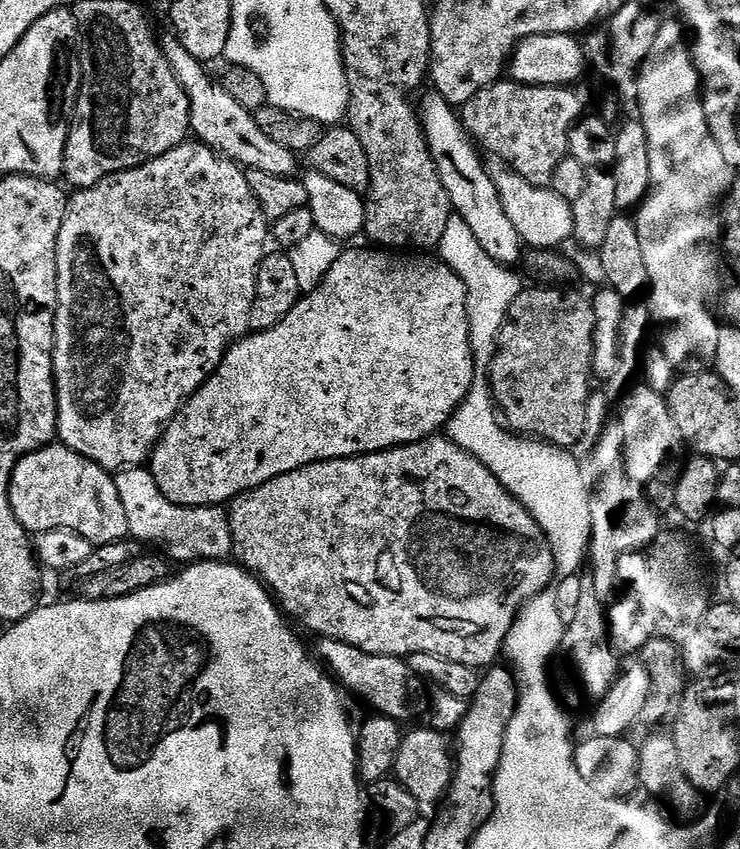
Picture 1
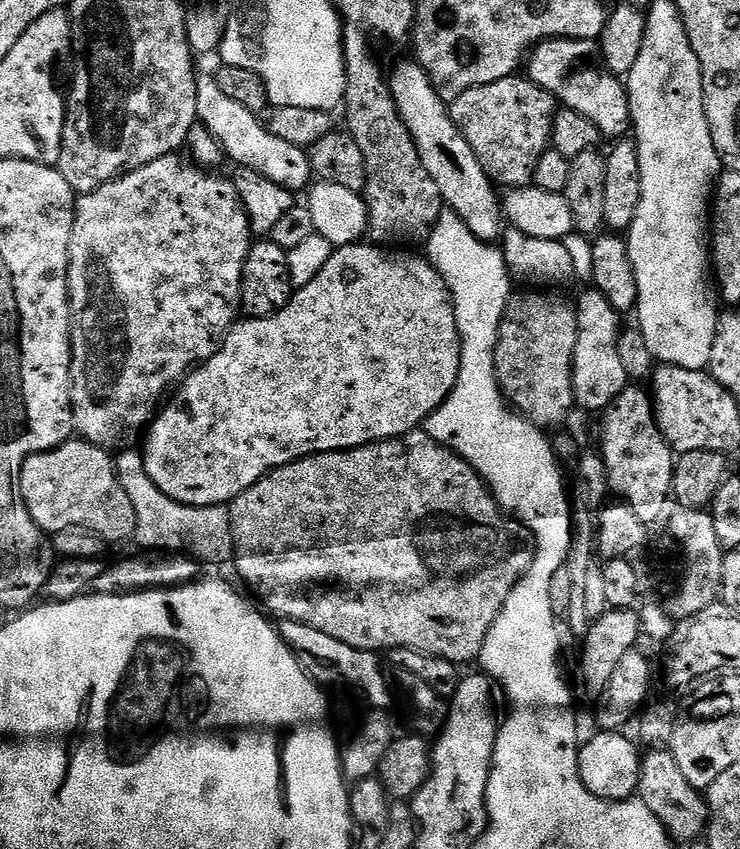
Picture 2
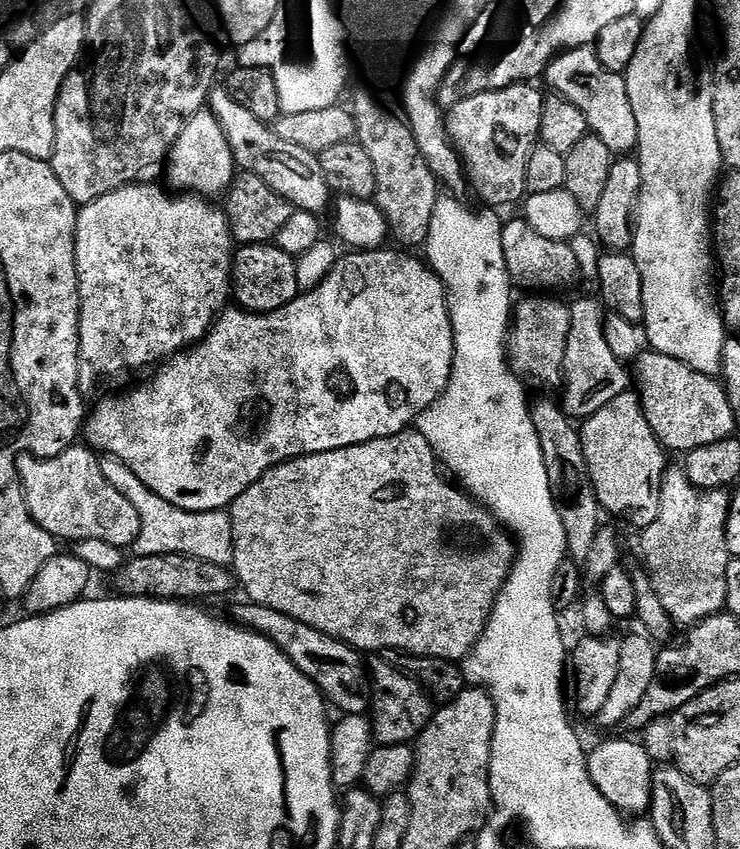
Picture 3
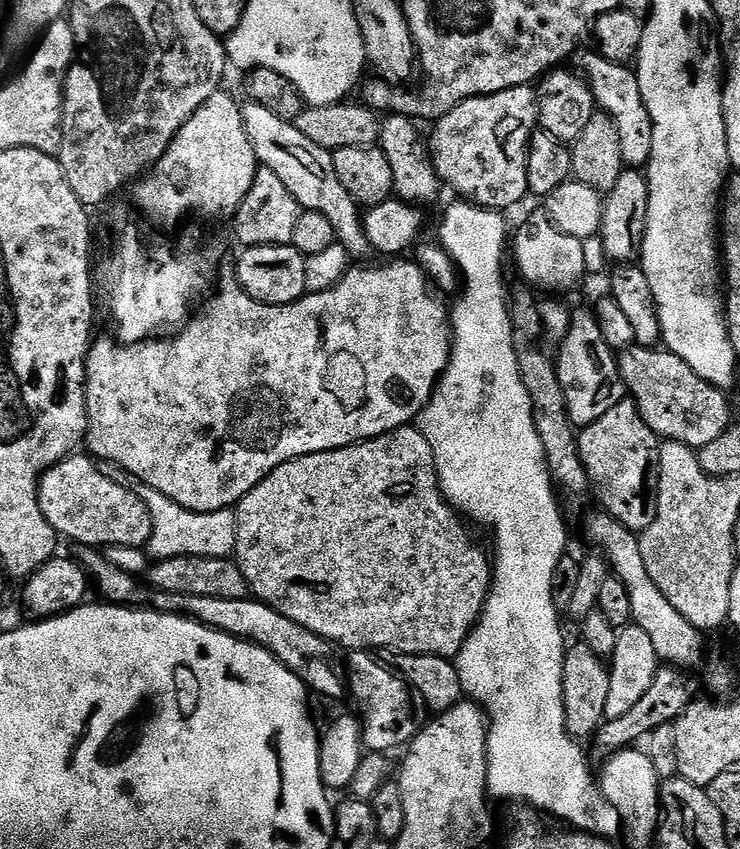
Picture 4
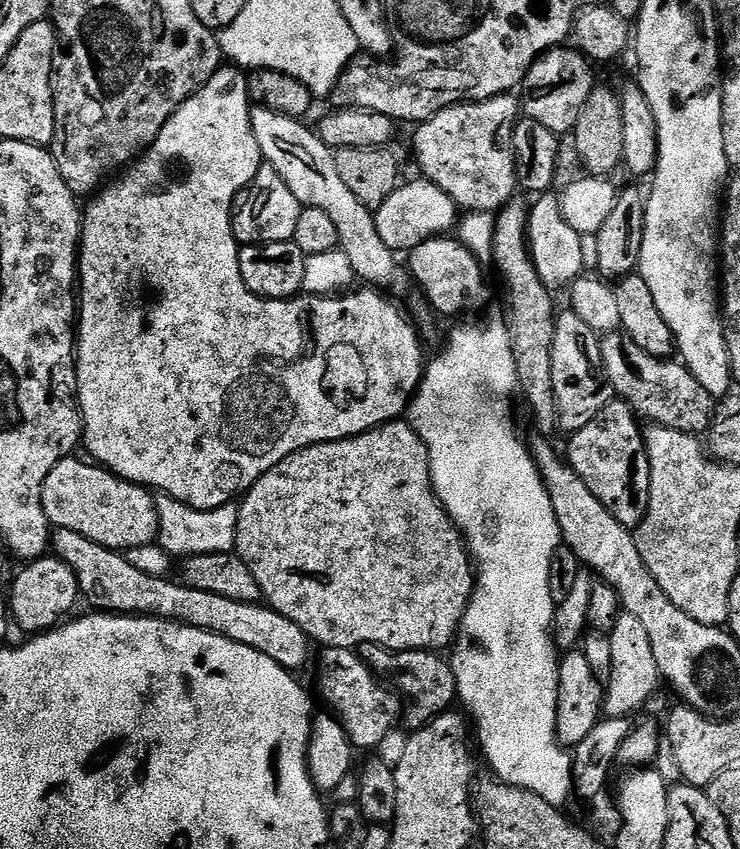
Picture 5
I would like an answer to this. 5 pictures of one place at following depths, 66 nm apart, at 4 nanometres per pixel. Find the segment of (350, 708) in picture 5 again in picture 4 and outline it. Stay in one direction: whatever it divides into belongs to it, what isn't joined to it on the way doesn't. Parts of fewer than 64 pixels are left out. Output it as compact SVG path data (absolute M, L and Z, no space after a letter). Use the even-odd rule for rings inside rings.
M356 650L346 660L346 679L350 696L360 703L360 737L365 749L370 752L395 753L395 748L403 749L411 744L417 734L416 712L412 709L414 692L407 680L391 667L379 664L373 653Z

